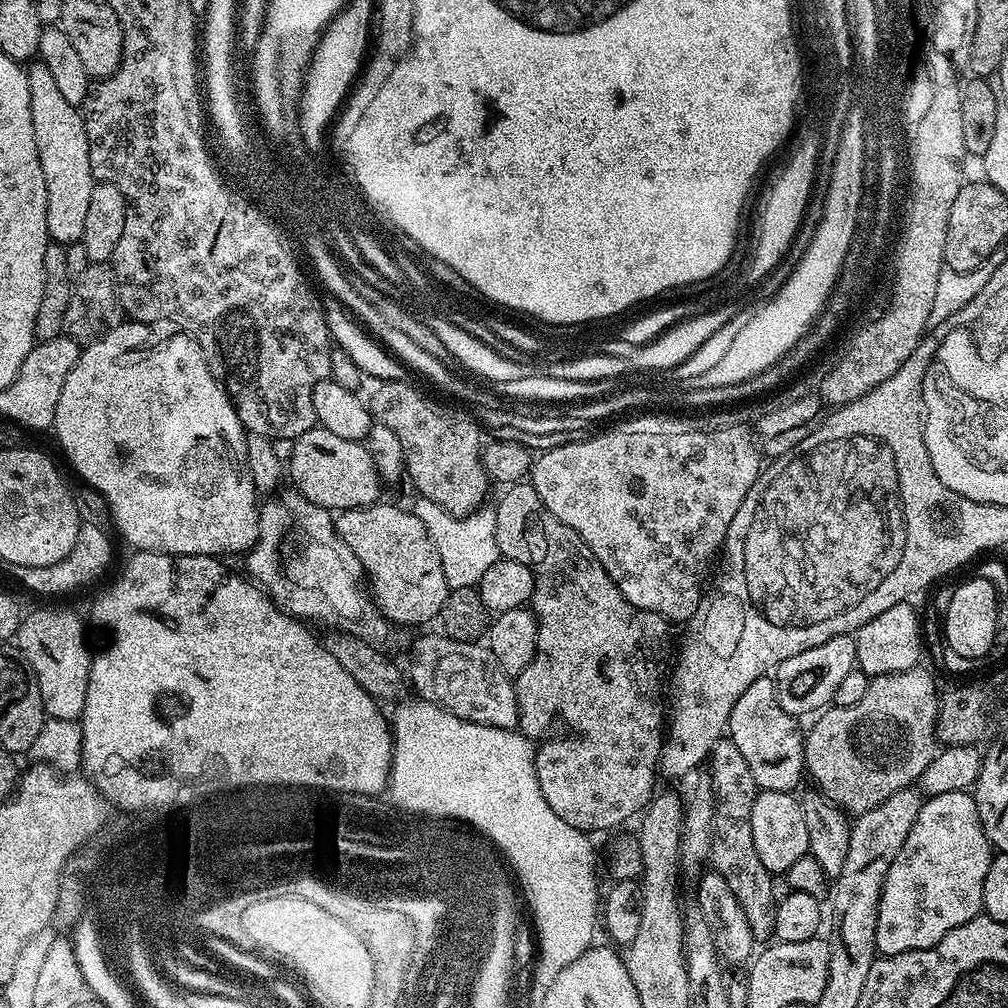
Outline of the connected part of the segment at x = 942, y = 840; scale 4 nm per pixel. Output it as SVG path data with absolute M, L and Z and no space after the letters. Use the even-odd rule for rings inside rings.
M971 791L927 797L918 810L914 826L910 826L910 834L906 834L906 842L902 842L902 850L898 850L898 858L894 858L884 879L876 927L877 953L893 956L910 950L926 950L942 942L950 930L981 915L984 906L982 886L986 883L986 870L990 870L993 855L992 843L982 830L976 797Z

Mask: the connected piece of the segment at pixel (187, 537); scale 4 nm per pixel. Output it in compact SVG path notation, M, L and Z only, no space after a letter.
M123 322L81 351L78 362L74 362L74 370L66 374L62 398L58 398L58 410L52 423L56 440L60 443L65 458L72 463L73 470L89 484L87 487L91 491L99 492L105 505L108 503L117 530L124 535L126 543L133 544L133 549L142 552L165 552L171 556L229 558L228 556L234 555L235 552L246 554L255 546L260 533L260 504L254 478L250 478L250 462L246 462L248 436L244 423L238 418L236 407L224 393L223 386L216 381L208 368L206 358L195 340L187 332L176 330L173 331L173 336L168 336L156 344L156 331L151 324Z

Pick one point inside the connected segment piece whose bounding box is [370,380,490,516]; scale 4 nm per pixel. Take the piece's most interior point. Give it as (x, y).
(441, 448)

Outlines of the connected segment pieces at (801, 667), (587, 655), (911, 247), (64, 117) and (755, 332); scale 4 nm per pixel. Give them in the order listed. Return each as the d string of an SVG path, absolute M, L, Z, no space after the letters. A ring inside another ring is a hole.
M852 634L830 638L830 642L822 642L822 646L814 650L802 650L802 654L786 658L786 662L774 669L776 697L782 710L797 718L819 713L832 704L834 690L838 690L846 674L850 674L855 668L856 637Z
M531 483L514 484L505 487L503 492L504 497L498 502L495 501L494 504L498 550L503 559L522 562L522 566L526 566L536 575L536 585L530 607L536 613L538 642L530 666L526 666L526 670L522 670L514 680L516 697L518 698L518 714L520 715L518 728L525 734L532 734L532 731L539 724L548 724L555 716L561 716L576 731L576 740L552 740L549 744L539 745L536 748L538 786L542 790L546 802L550 802L550 810L554 810L554 814L558 814L558 818L562 818L562 822L574 826L580 832L589 834L604 832L607 828L618 827L623 820L630 819L636 811L639 813L654 796L652 787L655 786L656 780L658 781L660 751L664 745L664 733L666 731L666 668L664 672L664 663L667 660L669 663L670 660L670 652L668 656L668 647L672 644L672 636L668 633L670 624L663 616L654 614L650 610L642 610L638 606L626 602L622 590L618 590L618 586L610 578L610 574L606 574L602 562L598 562L598 558L594 558L588 543L573 528L566 526L558 518L554 518L554 514L550 514L550 510L546 510L542 498L538 498L538 494L532 489Z
M941 55L932 56L930 75L935 84L931 103L932 110L920 125L920 136L915 135L916 193L911 207L911 223L904 237L900 253L899 281L894 289L895 303L888 311L886 321L876 325L876 329L863 326L856 341L848 348L848 353L828 372L828 377L820 384L818 395L825 405L841 406L860 400L874 386L886 382L910 354L914 346L928 331L930 310L934 307L934 293L938 286L938 274L944 266L940 248L945 248L944 224L950 220L950 206L958 198L958 190L966 183L964 167L966 160L960 156L962 141L962 98L961 81L956 81L957 69L951 61ZM842 376L849 376L840 388Z
M29 63L26 71L30 82L30 116L34 118L34 142L38 146L38 162L42 162L42 178L46 178L48 239L65 246L79 244L84 239L86 210L90 206L90 190L94 183L84 118L77 105L66 102L44 64Z
M860 142L852 146L852 152L840 154L837 159L836 176L833 177L831 199L828 202L828 213L822 214L822 222L816 227L814 242L802 254L802 258L794 266L790 278L781 288L775 289L773 300L757 307L753 317L735 336L731 347L723 359L690 381L693 389L725 388L746 382L758 374L762 374L777 362L802 339L807 332L812 331L817 316L824 311L824 305L829 303L832 290L837 287L837 280L843 268L851 240L856 230L856 216L859 214L860 199L863 197L863 182L860 181Z

